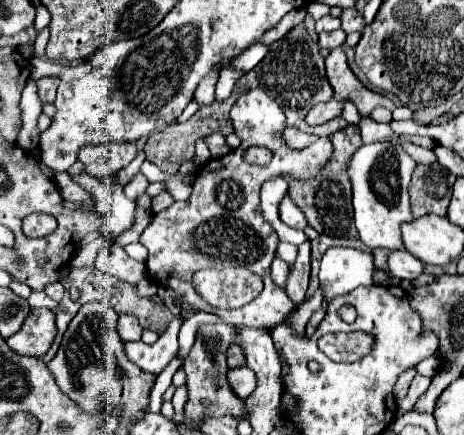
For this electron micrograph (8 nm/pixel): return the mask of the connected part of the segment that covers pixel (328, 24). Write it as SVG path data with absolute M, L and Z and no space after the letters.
M323 16L321 20L317 20L315 28L317 28L317 32L337 30L337 28L341 28L341 20L339 20L339 18L333 18L333 16Z

